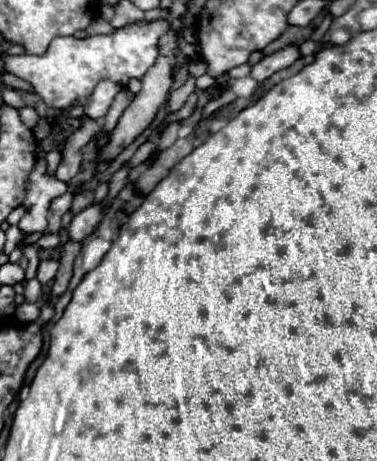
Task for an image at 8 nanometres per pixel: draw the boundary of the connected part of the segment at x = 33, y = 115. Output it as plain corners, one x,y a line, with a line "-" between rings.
28,106
20,108
20,118
22,118
22,122
24,122
30,130
34,130
34,128
38,126
38,120
40,120
38,112
36,112
34,108
28,108

